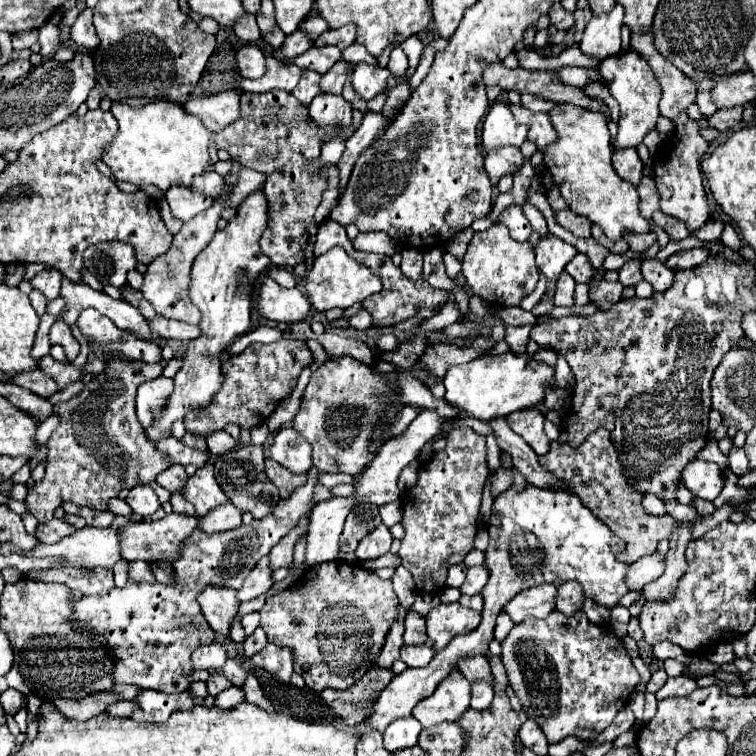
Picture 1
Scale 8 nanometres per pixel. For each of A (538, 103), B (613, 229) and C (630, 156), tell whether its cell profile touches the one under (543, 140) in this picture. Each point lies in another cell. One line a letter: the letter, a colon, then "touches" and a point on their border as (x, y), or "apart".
A: touches (533, 110)
B: touches (554, 130)
C: apart

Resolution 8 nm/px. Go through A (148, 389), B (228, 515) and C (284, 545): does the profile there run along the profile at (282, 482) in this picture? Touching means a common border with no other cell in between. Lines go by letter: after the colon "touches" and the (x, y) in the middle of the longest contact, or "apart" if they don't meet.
A: apart
B: apart
C: apart

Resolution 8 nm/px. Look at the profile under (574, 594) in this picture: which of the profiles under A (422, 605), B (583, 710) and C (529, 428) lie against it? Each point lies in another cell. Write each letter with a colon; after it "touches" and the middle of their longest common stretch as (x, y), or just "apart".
A: apart
B: touches (567, 614)
C: apart

